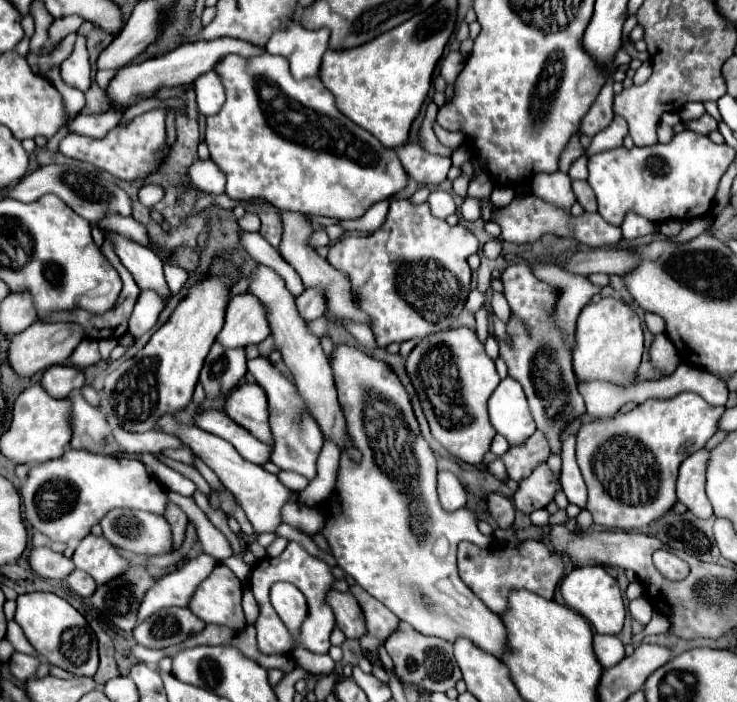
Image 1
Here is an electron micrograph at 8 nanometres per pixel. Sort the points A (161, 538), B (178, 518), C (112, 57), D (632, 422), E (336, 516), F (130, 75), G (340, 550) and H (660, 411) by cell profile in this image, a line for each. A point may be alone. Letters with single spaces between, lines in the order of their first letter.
A
B
C
D H
E G
F

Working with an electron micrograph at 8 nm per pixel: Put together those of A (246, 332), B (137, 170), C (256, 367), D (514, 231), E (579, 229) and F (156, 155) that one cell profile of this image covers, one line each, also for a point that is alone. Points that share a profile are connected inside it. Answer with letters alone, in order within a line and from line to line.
A
B F
C
D E

